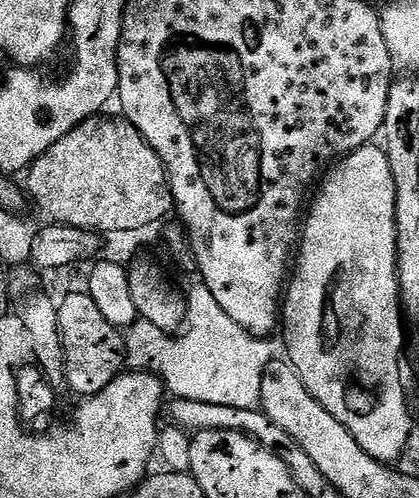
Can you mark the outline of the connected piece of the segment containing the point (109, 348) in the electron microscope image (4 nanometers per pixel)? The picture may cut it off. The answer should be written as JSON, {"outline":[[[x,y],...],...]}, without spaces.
{"outline":[[[87,292],[81,294],[69,294],[57,306],[59,316],[59,336],[63,340],[63,352],[67,360],[67,387],[78,394],[78,399],[93,398],[107,384],[111,384],[126,369],[125,360],[125,335],[118,327],[107,324],[107,319],[101,315],[95,300]]]}

